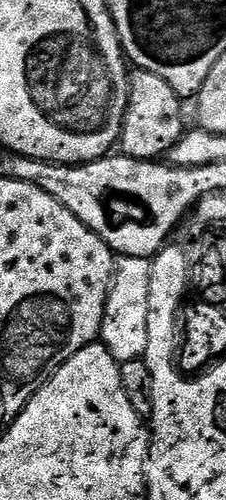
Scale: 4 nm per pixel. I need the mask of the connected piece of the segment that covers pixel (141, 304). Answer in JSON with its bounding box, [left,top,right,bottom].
[101,257,152,361]

